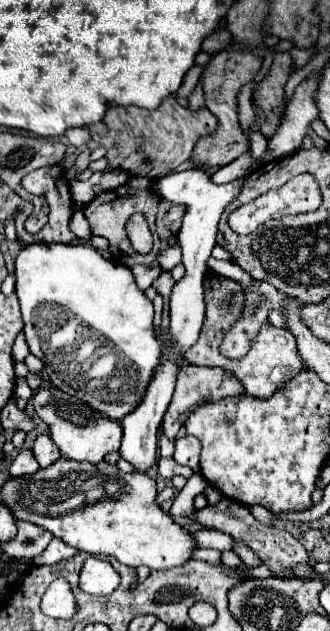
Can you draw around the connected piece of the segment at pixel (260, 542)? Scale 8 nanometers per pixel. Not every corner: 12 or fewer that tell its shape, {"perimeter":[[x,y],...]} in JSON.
{"perimeter":[[223,497],[189,519],[253,549],[277,577],[309,561],[291,533]]}

